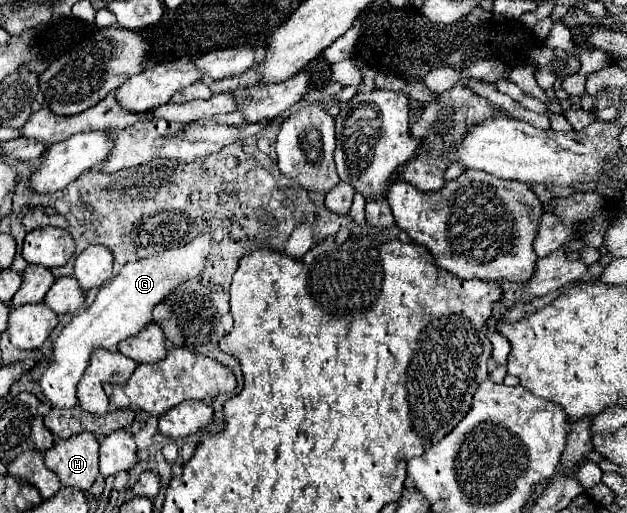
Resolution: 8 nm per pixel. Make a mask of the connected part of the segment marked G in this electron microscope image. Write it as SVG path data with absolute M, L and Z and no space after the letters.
M198 234L194 240L180 244L176 248L168 248L164 252L146 256L136 262L128 262L116 278L104 284L86 310L78 312L70 324L60 332L54 340L54 358L48 370L40 380L40 388L44 396L50 400L52 408L74 408L76 406L76 386L80 376L84 374L90 354L98 348L106 348L110 352L118 350L122 340L134 338L142 328L152 322L152 310L182 282L196 278L204 270L204 262L210 254L212 236Z

